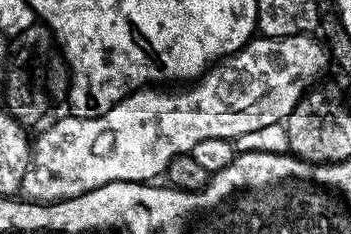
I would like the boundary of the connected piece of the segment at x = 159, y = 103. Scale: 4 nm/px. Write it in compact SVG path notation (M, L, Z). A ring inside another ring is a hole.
M311 34L286 38L260 35L233 55L224 56L222 60L212 64L198 80L188 83L184 92L158 92L155 89L158 87L147 86L132 92L97 118L64 114L56 124L48 123L42 129L44 132L39 137L34 137L30 161L33 176L35 172L43 188L28 187L26 199L31 202L71 200L109 182L151 182L166 173L173 158L188 155L193 146L197 146L197 142L203 142L205 138L235 141L241 134L253 134L253 130L262 130L264 126L283 124L293 106L307 93L307 89L322 77L319 75L326 70L327 64L329 68L326 47L313 37Z

